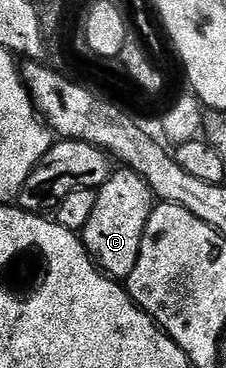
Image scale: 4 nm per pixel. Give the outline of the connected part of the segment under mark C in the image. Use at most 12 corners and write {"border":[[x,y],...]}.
{"border":[[117,168],[96,190],[82,240],[107,276],[127,279],[154,208]]}

